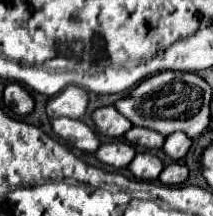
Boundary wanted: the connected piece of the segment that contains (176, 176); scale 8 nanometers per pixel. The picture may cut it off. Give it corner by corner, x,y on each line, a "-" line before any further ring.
169,163
159,175
159,181
163,185
181,185
187,177
189,177
189,169
185,163

